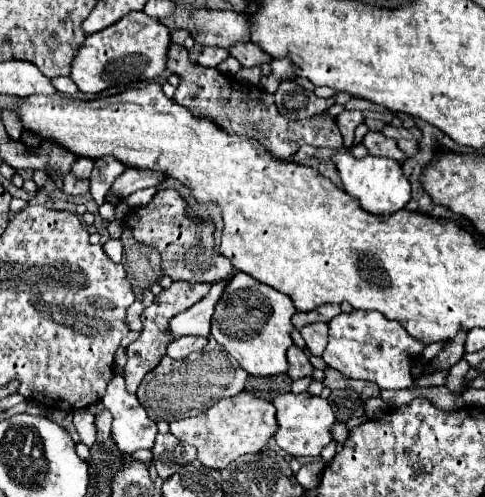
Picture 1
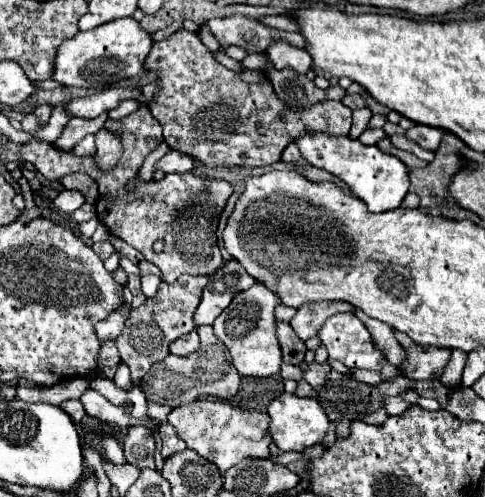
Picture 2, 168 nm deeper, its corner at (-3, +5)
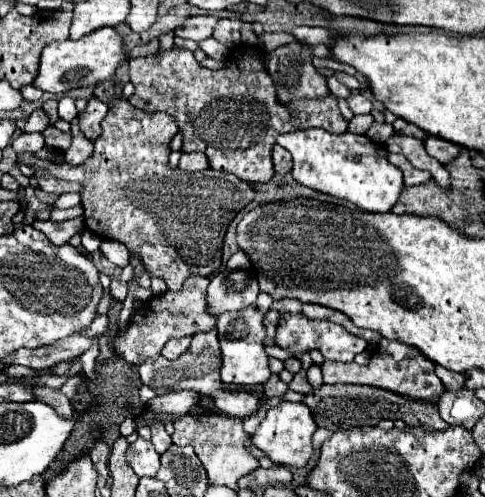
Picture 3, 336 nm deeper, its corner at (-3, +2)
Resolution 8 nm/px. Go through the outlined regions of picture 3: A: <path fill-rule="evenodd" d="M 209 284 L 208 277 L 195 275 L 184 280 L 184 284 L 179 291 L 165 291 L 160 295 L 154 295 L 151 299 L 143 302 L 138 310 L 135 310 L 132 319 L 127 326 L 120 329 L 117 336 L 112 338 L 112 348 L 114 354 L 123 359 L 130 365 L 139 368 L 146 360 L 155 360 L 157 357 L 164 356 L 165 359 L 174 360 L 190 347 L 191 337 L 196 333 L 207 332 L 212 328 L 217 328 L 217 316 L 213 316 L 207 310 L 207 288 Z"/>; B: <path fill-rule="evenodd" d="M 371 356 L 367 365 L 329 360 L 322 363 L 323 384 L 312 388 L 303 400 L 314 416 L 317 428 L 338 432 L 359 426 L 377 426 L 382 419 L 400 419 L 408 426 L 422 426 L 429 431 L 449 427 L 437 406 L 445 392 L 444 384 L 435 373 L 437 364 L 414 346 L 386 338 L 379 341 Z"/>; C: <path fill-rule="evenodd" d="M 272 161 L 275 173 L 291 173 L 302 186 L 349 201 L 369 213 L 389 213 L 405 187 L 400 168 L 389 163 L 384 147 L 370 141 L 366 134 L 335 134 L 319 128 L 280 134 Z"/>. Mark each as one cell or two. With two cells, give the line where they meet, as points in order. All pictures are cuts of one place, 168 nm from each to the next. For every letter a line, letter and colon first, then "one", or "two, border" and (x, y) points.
A: two, border (191, 336), (171, 338), (162, 347), (161, 355)
B: two, border (323, 383), (341, 382), (379, 386), (414, 399), (427, 399), (436, 403)
C: two, border (276, 144), (280, 144), (291, 154), (291, 172)

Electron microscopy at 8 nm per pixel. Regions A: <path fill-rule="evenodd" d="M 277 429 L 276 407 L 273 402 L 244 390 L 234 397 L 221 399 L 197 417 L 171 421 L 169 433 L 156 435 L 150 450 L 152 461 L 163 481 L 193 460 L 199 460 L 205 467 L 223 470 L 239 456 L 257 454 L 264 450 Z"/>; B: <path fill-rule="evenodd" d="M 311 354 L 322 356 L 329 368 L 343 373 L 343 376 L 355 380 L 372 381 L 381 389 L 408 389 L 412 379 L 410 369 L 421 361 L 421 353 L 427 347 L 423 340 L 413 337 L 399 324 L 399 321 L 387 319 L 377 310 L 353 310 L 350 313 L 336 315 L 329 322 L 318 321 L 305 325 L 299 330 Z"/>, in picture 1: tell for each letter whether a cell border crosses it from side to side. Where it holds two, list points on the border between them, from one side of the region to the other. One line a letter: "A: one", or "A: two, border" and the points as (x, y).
A: two, border (170, 431), (174, 436), (196, 449), (197, 459)
B: two, border (328, 322), (327, 342), (322, 355)

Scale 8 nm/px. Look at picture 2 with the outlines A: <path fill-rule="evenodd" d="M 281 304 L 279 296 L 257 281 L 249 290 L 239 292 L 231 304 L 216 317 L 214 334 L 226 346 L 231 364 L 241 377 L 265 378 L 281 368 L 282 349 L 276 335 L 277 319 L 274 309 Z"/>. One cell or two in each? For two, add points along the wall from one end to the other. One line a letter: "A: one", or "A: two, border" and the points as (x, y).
A: one

